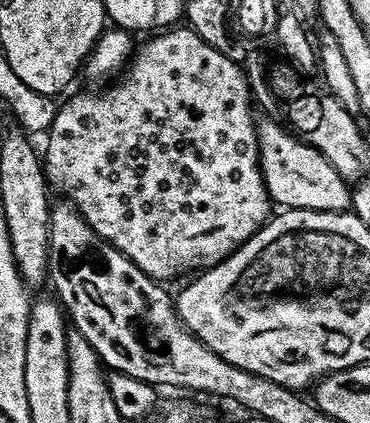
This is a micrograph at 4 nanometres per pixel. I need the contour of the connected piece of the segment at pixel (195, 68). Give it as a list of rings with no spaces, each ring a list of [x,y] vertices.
[[[171,27],[166,31],[160,32],[158,35],[148,36],[151,38],[149,38],[140,49],[138,46],[138,48],[134,50],[133,56],[129,61],[129,68],[126,72],[114,83],[108,84],[106,88],[104,88],[108,88],[104,93],[79,93],[76,97],[69,98],[64,105],[62,102],[62,104],[56,108],[55,118],[53,119],[51,128],[48,129],[45,134],[45,140],[47,140],[47,153],[45,149],[41,157],[43,172],[47,175],[48,186],[50,186],[54,192],[56,189],[56,191],[59,192],[58,196],[60,198],[70,201],[71,204],[79,210],[79,213],[85,219],[85,223],[89,223],[89,227],[93,227],[93,231],[97,231],[97,235],[101,235],[109,244],[113,247],[117,247],[117,251],[121,251],[129,260],[133,263],[137,263],[137,267],[141,267],[141,271],[145,271],[145,275],[155,278],[155,280],[160,283],[167,283],[170,277],[175,277],[178,273],[185,272],[186,269],[195,269],[191,271],[199,271],[204,267],[214,265],[216,261],[223,260],[224,257],[228,257],[235,248],[242,245],[243,242],[248,241],[262,225],[267,224],[273,213],[273,202],[269,194],[267,194],[267,188],[263,182],[263,172],[259,169],[259,135],[257,132],[256,118],[251,118],[251,89],[247,86],[246,75],[239,70],[242,69],[240,62],[229,59],[225,55],[221,55],[221,51],[209,47],[209,43],[205,43],[205,39],[201,39],[201,35],[197,35],[190,27],[182,27],[183,29],[179,28],[180,27]]]

